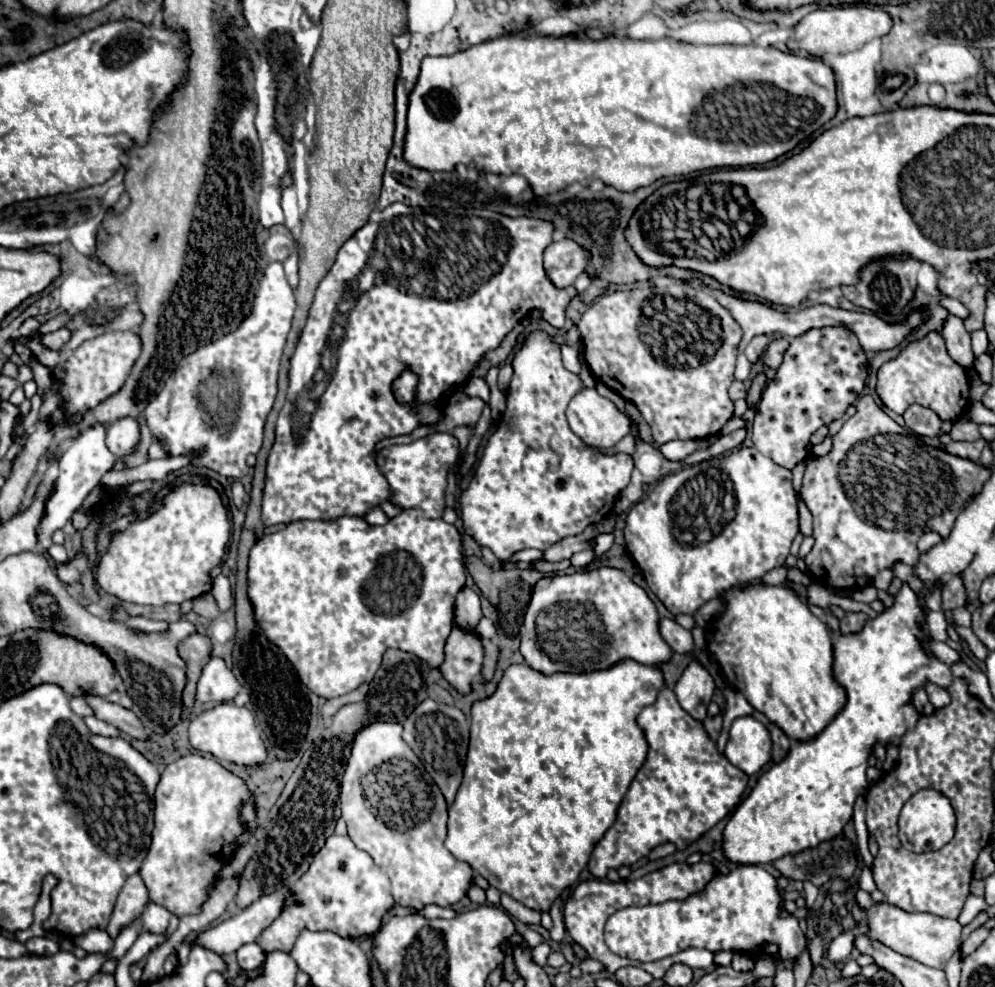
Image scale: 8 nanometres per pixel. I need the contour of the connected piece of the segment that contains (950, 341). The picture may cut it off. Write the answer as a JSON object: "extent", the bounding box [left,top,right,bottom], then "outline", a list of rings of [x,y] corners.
{"extent":[942,315,974,369],"outline":[[[948,315],[942,325],[942,337],[946,341],[946,349],[950,357],[960,363],[964,369],[970,369],[974,363],[974,353],[970,349],[970,333],[964,329],[964,323],[960,323],[960,317]]]}

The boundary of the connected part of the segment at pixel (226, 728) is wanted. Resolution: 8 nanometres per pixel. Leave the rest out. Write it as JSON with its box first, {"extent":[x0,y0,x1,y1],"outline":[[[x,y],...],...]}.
{"extent":[188,701,266,765],"outline":[[[232,701],[220,703],[216,707],[200,713],[196,719],[192,719],[188,737],[196,751],[212,753],[216,759],[232,761],[238,765],[258,765],[266,759],[266,747],[258,735],[252,713],[246,707],[234,705]]]}

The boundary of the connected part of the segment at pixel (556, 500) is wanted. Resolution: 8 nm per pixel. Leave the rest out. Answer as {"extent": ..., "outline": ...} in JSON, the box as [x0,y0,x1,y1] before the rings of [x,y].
{"extent":[458,331,634,559],"outline":[[[542,331],[530,333],[522,349],[514,355],[512,367],[514,377],[508,389],[508,405],[500,421],[502,425],[488,439],[478,469],[468,489],[462,491],[458,499],[464,531],[470,533],[474,541],[480,541],[480,545],[488,545],[498,559],[508,559],[522,549],[548,549],[564,537],[582,533],[588,525],[598,521],[602,513],[610,511],[618,493],[630,483],[634,469],[630,455],[616,453],[608,457],[596,453],[568,427],[564,411],[572,395],[584,389],[584,385],[578,375],[564,369],[558,343],[554,343]]]}

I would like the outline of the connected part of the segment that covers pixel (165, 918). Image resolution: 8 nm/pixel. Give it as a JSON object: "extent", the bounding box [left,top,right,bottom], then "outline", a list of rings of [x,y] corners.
{"extent":[142,903,170,933],"outline":[[[148,903],[144,913],[142,913],[142,925],[144,931],[148,933],[164,933],[168,929],[168,921],[170,921],[170,911],[156,905],[156,903]]]}

